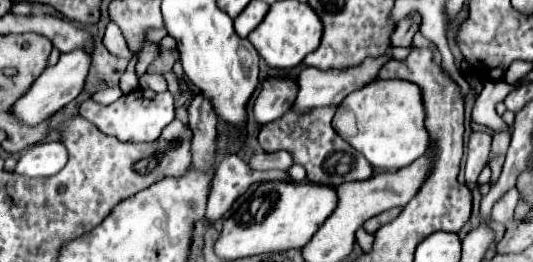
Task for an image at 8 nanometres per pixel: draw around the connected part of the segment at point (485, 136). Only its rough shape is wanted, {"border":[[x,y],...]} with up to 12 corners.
{"border":[[472,132],[466,154],[466,184],[476,184],[488,162],[488,132]]}

